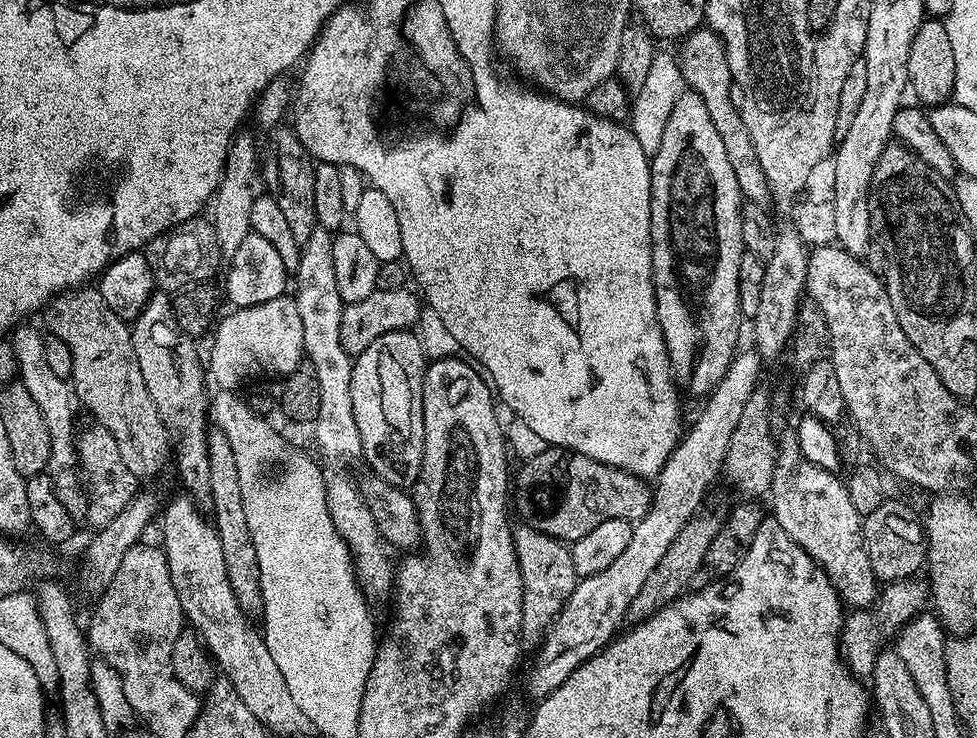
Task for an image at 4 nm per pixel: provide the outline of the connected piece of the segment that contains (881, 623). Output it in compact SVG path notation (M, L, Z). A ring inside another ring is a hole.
M917 579L895 580L887 583L877 597L876 607L872 609L853 609L846 617L844 626L841 629L841 653L849 671L853 677L860 680L866 680L871 677L871 674L876 665L876 657L885 647L886 640L891 641L910 620L913 619L923 608L924 604L928 602L928 590Z

